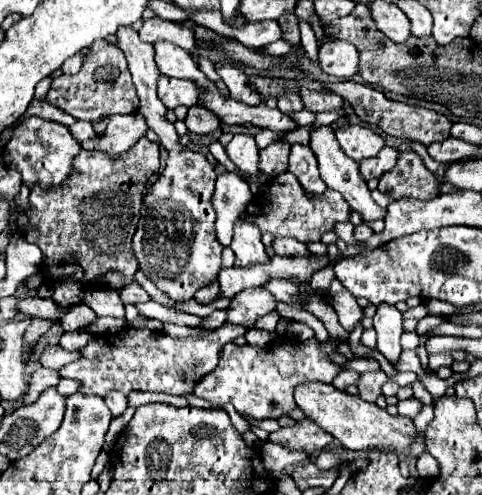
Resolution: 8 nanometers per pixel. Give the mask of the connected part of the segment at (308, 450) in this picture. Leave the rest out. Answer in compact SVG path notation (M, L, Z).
M303 418L303 420L297 420L293 426L271 432L269 440L289 450L299 450L299 452L305 452L307 456L313 456L317 450L327 448L333 442L333 436L325 434L317 424Z

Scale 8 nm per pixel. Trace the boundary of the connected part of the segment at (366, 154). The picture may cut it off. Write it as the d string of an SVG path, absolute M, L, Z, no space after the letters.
M351 124L347 128L339 128L335 132L335 136L337 136L337 142L343 148L343 152L349 158L353 158L355 162L377 156L377 152L385 146L383 138L377 132L373 132L365 126L355 126L355 124Z

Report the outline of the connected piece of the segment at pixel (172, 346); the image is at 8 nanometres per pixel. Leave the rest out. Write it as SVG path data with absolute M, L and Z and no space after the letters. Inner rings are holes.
M223 324L221 328L209 332L207 336L187 336L175 338L163 332L151 332L147 328L123 328L115 334L97 334L85 348L81 348L81 358L59 368L61 378L71 378L81 382L81 394L105 398L111 390L119 390L125 396L129 392L165 392L175 396L193 394L193 384L213 372L219 362L221 348L243 336L247 330L235 324Z

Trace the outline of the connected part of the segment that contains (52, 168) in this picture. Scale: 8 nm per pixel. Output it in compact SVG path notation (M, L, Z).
M25 118L13 132L13 138L5 146L3 164L7 168L17 170L23 176L25 186L39 184L41 188L59 186L71 174L71 160L79 154L79 142L71 136L69 128L57 122L49 122L43 118Z

